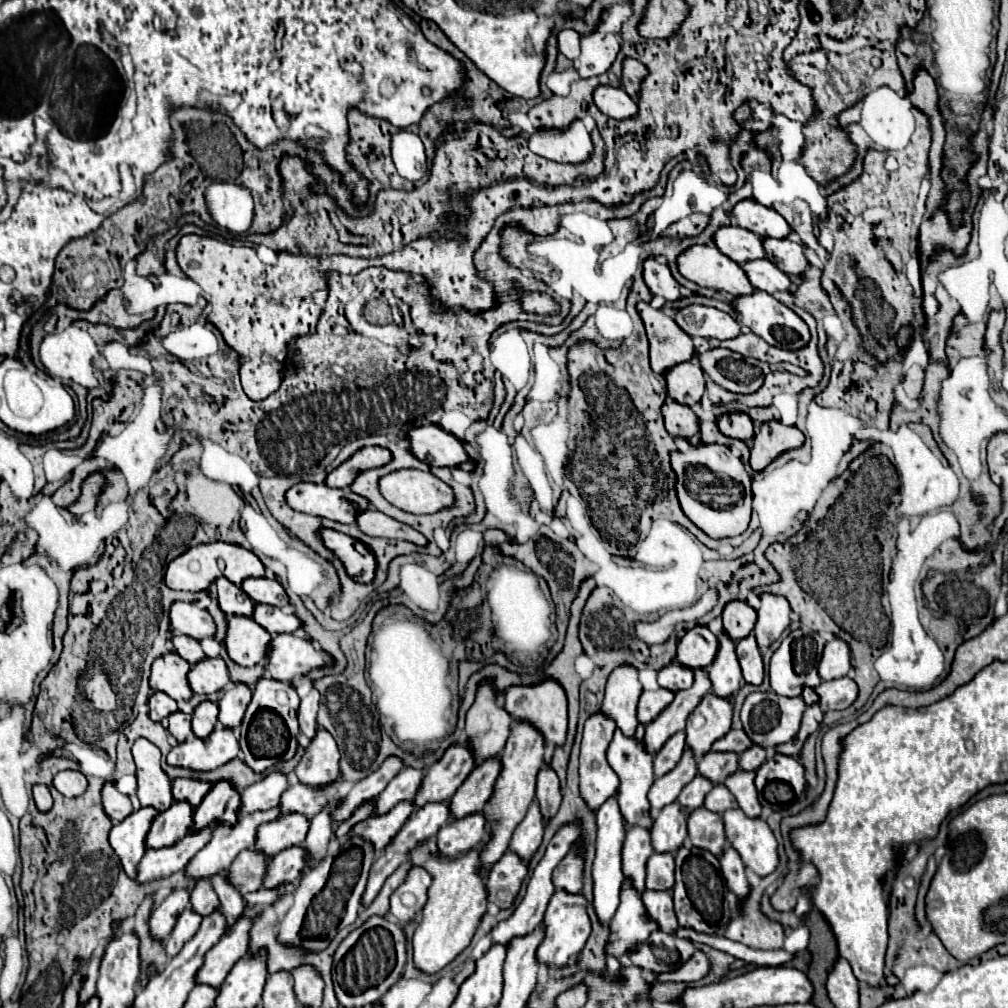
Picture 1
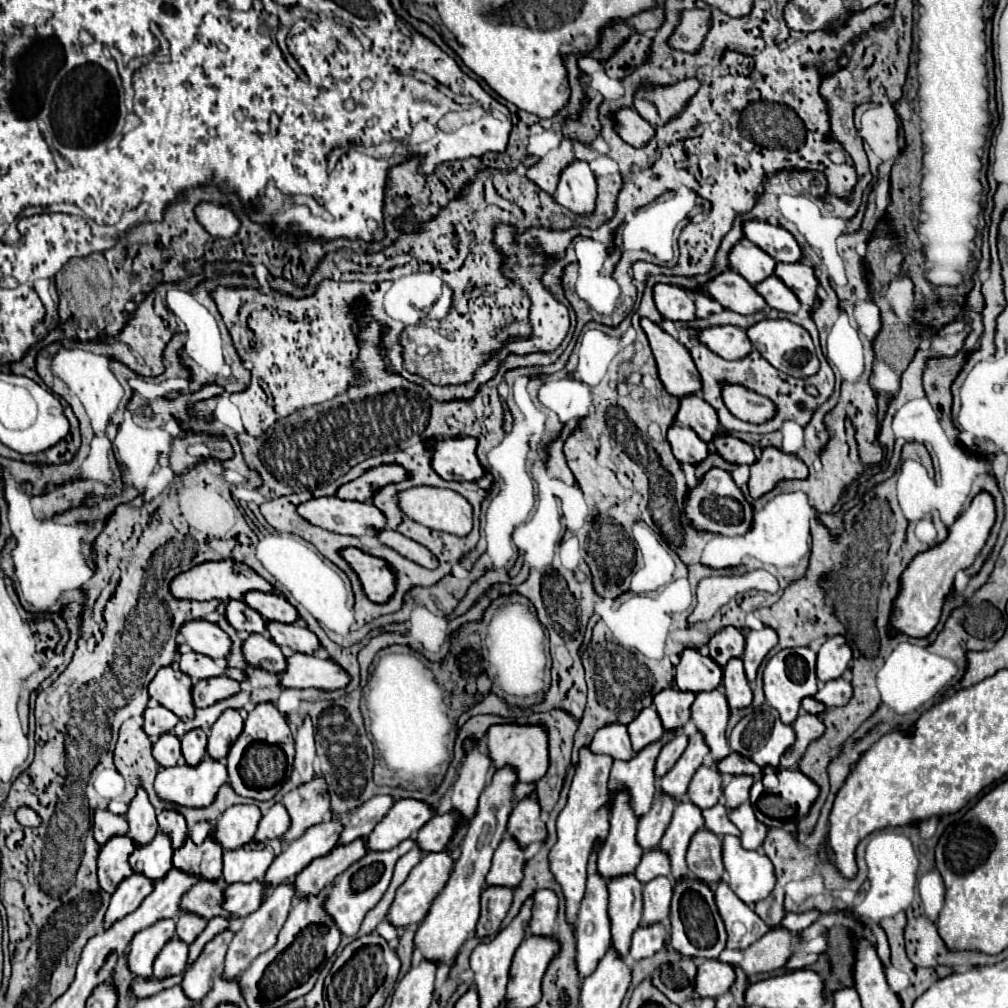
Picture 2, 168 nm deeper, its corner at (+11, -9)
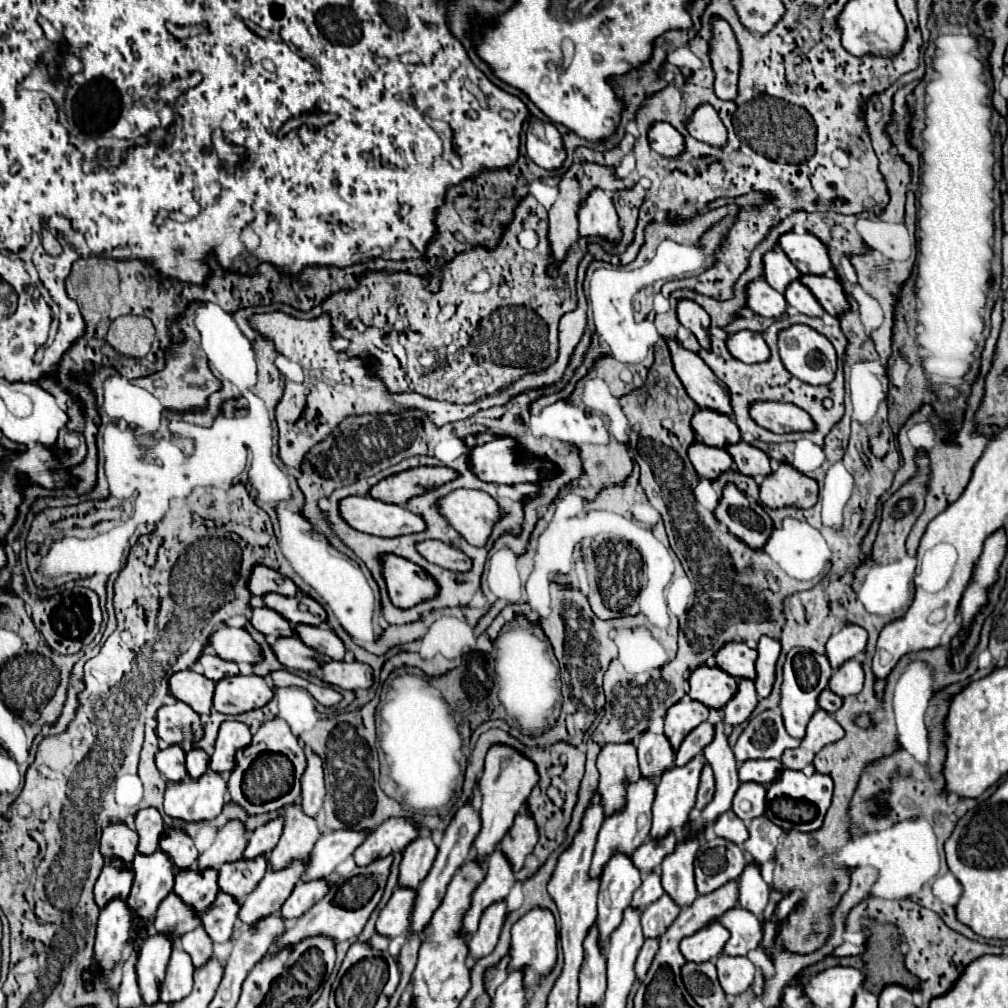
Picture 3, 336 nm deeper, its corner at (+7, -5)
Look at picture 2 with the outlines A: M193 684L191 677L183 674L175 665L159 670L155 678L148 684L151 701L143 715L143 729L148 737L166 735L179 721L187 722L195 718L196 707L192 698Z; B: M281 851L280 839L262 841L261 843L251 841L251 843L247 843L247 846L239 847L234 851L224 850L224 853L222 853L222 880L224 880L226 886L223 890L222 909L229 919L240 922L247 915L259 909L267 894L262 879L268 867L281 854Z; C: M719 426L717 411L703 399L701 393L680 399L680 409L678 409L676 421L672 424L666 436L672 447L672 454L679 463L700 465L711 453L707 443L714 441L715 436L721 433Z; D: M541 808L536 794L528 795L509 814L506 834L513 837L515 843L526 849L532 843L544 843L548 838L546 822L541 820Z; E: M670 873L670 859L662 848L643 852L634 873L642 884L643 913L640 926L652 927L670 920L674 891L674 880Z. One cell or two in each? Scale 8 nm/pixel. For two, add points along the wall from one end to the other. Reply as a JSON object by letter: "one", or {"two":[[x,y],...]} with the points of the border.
{"A":{"two":[[151,701],[159,702],[172,710],[182,720]]},"B":{"two":[[261,881],[235,882],[226,886]]},"C":{"two":[[674,424],[688,426],[706,443]]},"D":"one","E":{"two":[[669,876],[656,876],[642,886]]}}

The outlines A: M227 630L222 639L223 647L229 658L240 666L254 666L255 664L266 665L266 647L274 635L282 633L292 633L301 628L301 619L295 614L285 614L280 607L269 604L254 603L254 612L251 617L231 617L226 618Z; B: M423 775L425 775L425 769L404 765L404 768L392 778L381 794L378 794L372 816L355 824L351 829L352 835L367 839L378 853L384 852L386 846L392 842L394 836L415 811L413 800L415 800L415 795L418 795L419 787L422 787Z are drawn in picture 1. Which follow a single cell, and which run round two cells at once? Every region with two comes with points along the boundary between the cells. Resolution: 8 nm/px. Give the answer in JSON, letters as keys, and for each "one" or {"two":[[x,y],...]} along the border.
{"A":{"two":[[251,616],[261,625],[272,636]]},"B":{"two":[[412,801],[400,800],[388,811],[374,813]]}}

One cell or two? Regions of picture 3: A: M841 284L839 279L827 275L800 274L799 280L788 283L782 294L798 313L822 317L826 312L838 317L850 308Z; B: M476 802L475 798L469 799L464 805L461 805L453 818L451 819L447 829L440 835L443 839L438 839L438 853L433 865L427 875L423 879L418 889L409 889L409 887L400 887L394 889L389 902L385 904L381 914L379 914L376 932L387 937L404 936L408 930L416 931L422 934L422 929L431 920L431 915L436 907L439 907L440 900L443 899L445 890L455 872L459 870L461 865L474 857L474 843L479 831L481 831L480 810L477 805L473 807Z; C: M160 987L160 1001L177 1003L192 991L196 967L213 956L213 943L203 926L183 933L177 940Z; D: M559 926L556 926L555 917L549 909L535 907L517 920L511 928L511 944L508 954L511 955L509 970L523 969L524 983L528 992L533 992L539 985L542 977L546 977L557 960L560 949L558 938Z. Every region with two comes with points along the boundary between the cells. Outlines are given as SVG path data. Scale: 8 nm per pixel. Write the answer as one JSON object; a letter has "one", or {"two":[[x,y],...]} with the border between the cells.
{"A":{"two":[[798,281],[813,296],[826,311]]},"B":{"two":[[416,889],[414,906],[410,914],[410,929]]},"C":{"two":[[178,943],[190,957],[195,968]]},"D":"one"}

